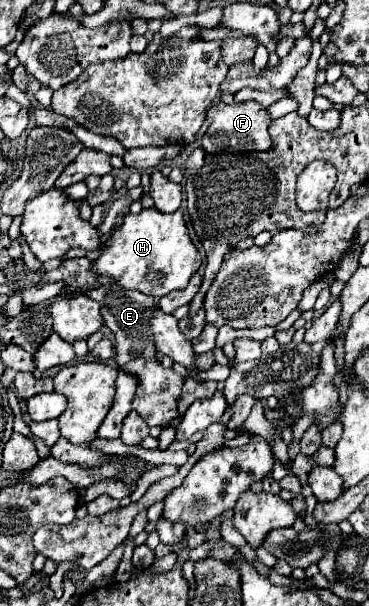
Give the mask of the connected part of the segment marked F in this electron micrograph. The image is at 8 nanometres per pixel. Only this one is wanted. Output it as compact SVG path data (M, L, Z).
M218 101L208 109L208 121L210 127L202 139L202 147L208 153L234 153L234 151L268 151L272 149L272 137L268 133L268 125L272 117L268 115L268 109L254 103L222 103Z

